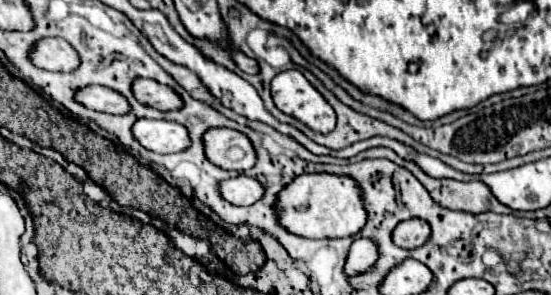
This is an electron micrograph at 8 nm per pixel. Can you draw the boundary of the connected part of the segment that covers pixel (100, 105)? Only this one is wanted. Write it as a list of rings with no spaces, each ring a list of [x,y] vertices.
[[[88,85],[82,87],[74,93],[74,101],[94,109],[94,111],[104,111],[104,113],[112,113],[112,115],[124,115],[130,105],[126,103],[126,99],[122,95],[118,95],[116,91],[110,91],[108,87],[102,85]]]

